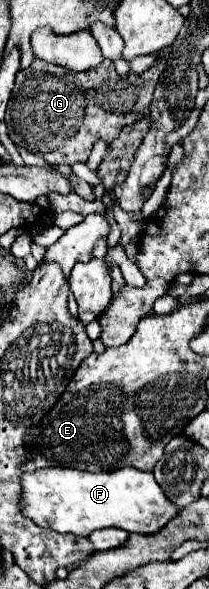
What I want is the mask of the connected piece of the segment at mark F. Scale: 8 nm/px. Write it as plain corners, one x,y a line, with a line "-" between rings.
131,466
115,472
43,468
35,472
23,472
21,478
25,516
29,516
37,526
51,528
61,534
71,532
75,536
89,536
93,530
109,526
137,534
155,534
179,514
179,508
171,504
159,484
155,484
155,476

